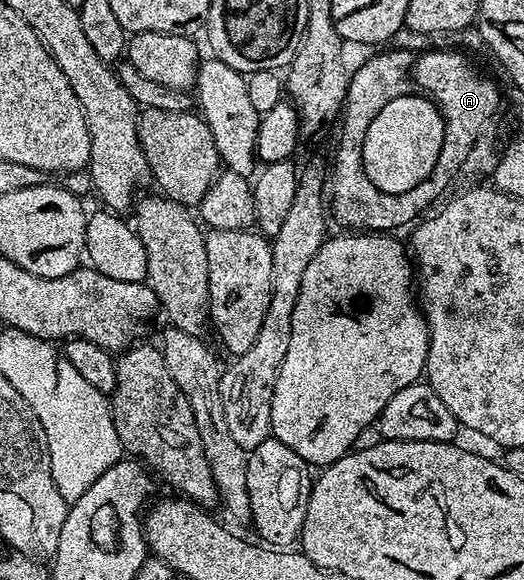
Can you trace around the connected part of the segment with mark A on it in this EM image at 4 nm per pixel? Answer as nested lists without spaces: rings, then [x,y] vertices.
[[[458,49],[423,50],[414,60],[412,79],[430,96],[446,120],[446,136],[442,142],[439,162],[461,163],[478,139],[483,138],[490,118],[498,111],[498,91],[474,68],[469,54]]]

